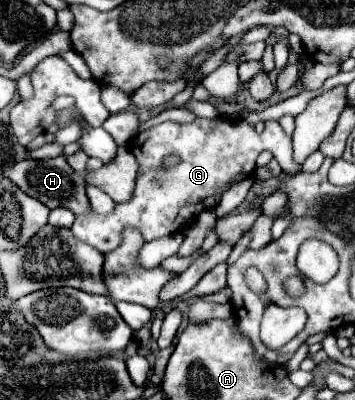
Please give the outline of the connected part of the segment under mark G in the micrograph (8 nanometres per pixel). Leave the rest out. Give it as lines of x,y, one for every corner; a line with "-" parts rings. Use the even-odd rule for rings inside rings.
196,118
192,124
164,122
140,132
132,140
130,148
140,164
134,198
128,204
118,204
110,216
102,216
94,210
88,212
88,216
76,216
70,228
78,240
94,246
102,254
108,254
122,244
122,232
126,228
136,228
146,242
178,232
202,210
214,208
228,190
226,186
238,182
242,168
244,178
248,178
254,172
256,158
262,150
270,150
286,174
300,172
300,166
296,166
290,156
290,138
274,120
266,122
266,130
262,134
258,134
244,120
-
168,154
178,154
182,158
176,166
176,182
170,182
170,168
162,168
162,158

